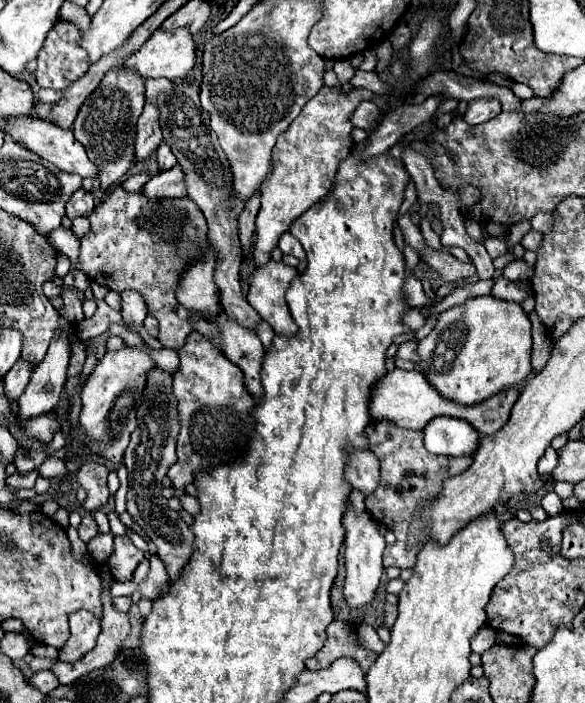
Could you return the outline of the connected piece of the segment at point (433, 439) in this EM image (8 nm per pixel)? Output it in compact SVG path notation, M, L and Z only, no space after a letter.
M440 416L424 428L424 446L432 454L440 456L474 456L480 444L480 436L472 424L458 418Z

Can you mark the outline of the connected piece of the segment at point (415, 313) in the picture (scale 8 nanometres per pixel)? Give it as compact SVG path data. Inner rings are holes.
M410 308L406 314L404 314L404 324L410 328L410 330L418 330L422 324L424 324L424 320L426 320L426 316L424 314L420 314L420 310L418 308Z

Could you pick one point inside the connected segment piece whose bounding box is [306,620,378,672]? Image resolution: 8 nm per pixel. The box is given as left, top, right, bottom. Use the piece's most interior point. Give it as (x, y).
(342, 641)

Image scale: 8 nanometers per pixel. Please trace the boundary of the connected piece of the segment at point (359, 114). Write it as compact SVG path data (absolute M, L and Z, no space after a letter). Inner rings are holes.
M360 102L354 114L350 116L354 128L372 128L376 124L376 118L380 116L380 110L376 108L374 102Z

